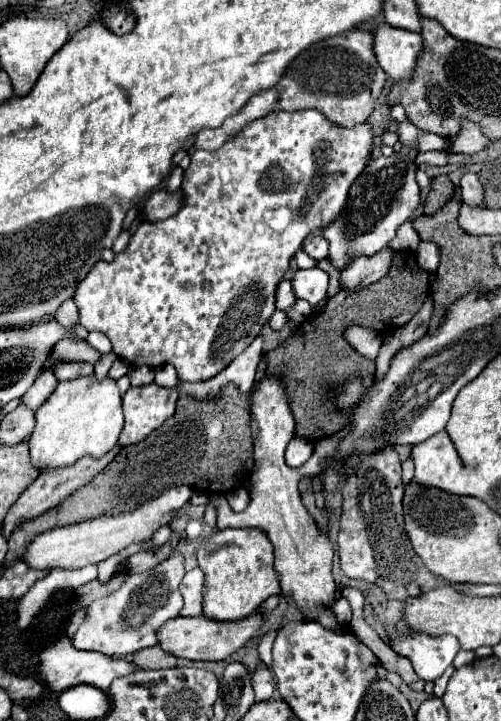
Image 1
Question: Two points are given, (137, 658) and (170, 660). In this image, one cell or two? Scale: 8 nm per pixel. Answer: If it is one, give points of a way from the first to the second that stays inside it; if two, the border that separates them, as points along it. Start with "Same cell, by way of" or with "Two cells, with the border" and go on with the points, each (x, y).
Same cell, by way of (154, 659)

